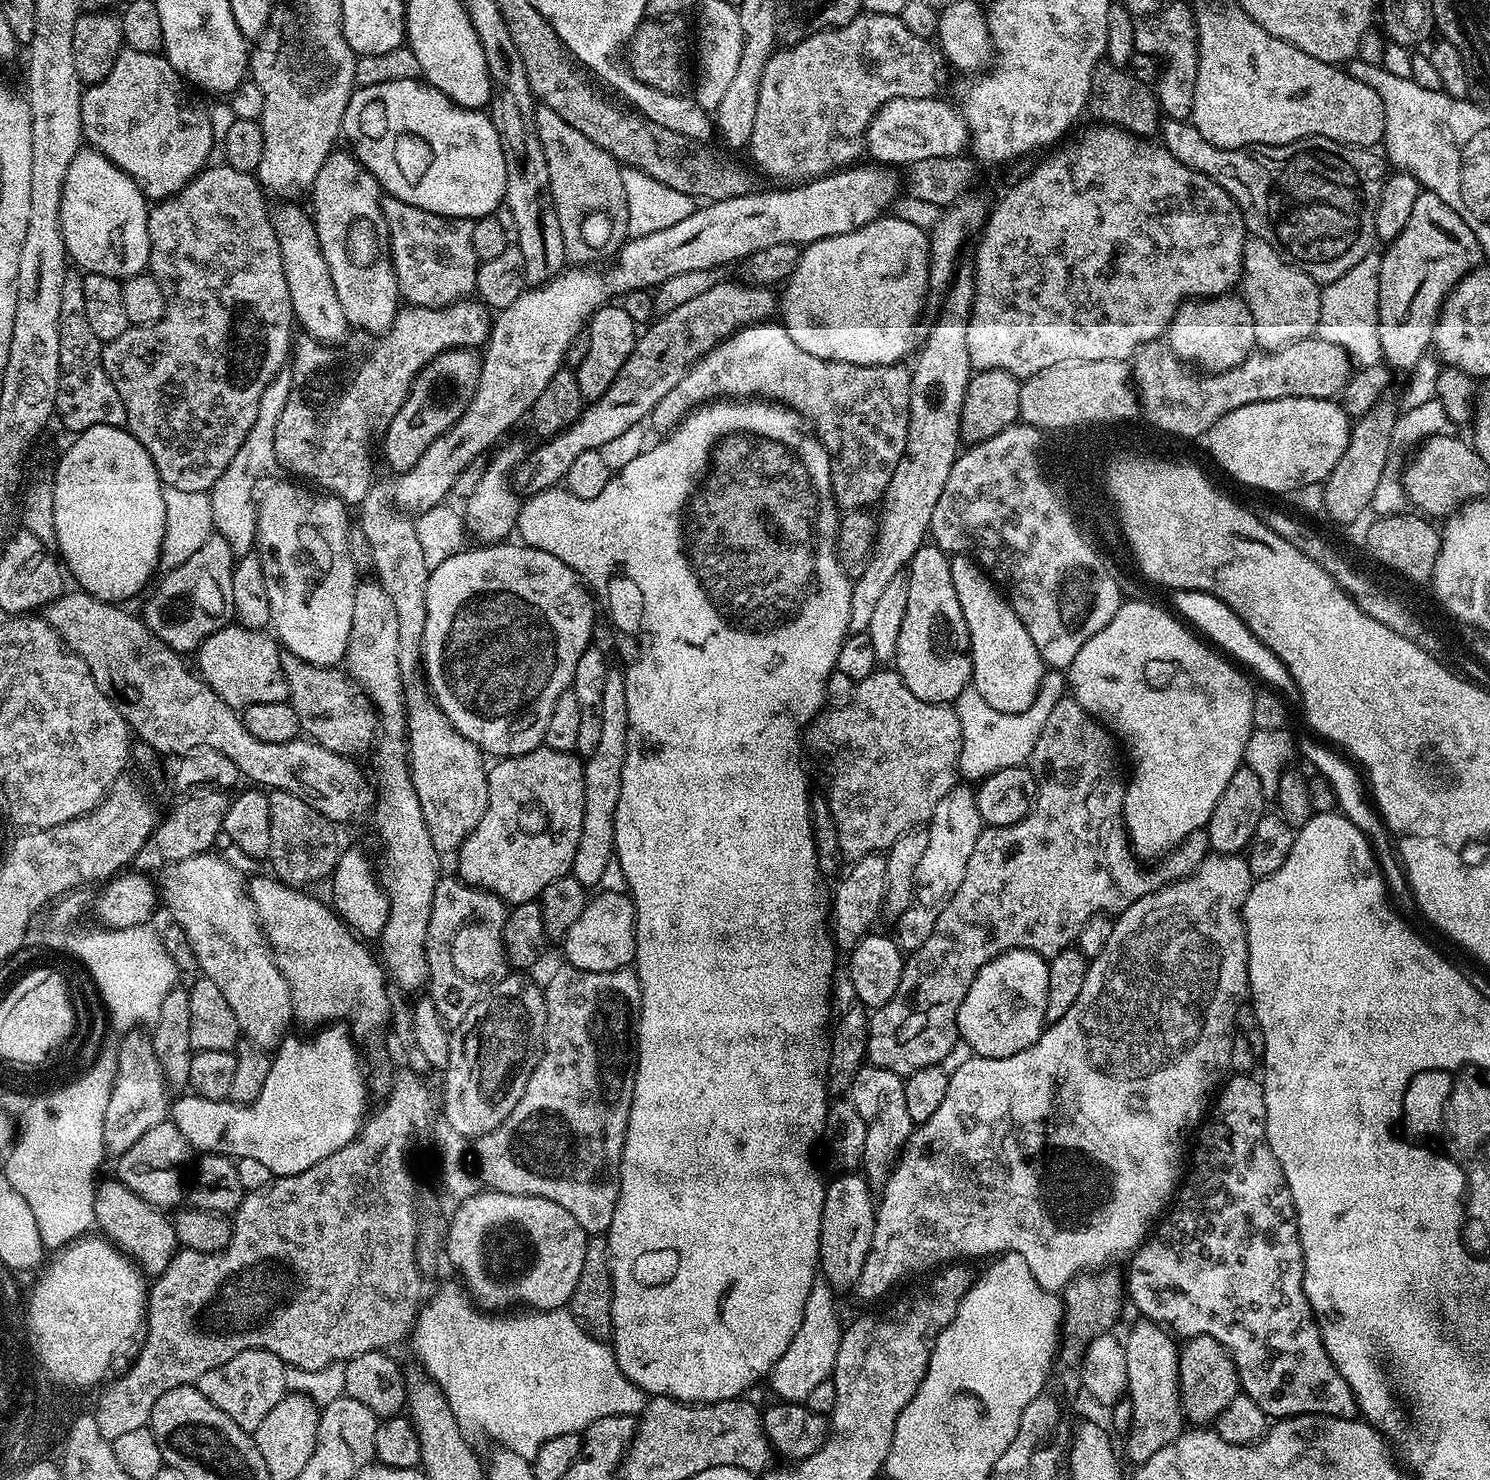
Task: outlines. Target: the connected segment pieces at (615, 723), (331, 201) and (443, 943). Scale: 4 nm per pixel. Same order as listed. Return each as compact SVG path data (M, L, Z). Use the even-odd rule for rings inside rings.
M609 667L606 674L606 686L602 686L602 730L598 747L594 754L584 760L584 813L582 814L582 838L578 838L578 854L574 854L571 875L578 883L585 886L599 885L602 870L606 870L606 862L614 859L614 813L618 794L622 794L622 766L626 758L626 738L630 726L630 714L626 714L626 682L624 673L619 667Z
M333 150L326 162L322 162L322 168L314 178L310 189L311 196L310 216L316 225L320 253L326 258L326 266L330 266L330 278L334 282L334 290L338 293L338 302L342 302L342 314L353 329L361 328L362 331L368 332L364 334L387 332L402 307L402 297L392 270L392 257L388 251L388 227L380 206L380 184L374 174L364 169L364 165L351 151Z
M441 875L434 890L434 902L430 910L430 926L426 930L426 958L428 959L428 983L426 992L432 998L437 1012L449 1029L455 1030L472 1015L477 1002L493 984L502 982L509 975L508 953L504 951L504 921L510 915L509 905L485 888L465 884L455 875Z

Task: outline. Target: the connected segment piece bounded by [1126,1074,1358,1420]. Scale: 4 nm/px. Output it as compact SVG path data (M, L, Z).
M1236 1074L1231 1077L1233 1080L1223 1085L1219 1089L1218 1095L1215 1097L1214 1103L1211 1105L1210 1111L1207 1113L1206 1119L1203 1121L1202 1127L1199 1129L1200 1141L1196 1144L1196 1153L1191 1153L1190 1167L1186 1172L1186 1179L1181 1183L1175 1197L1174 1203L1167 1209L1166 1215L1153 1227L1149 1237L1136 1249L1134 1255L1127 1261L1128 1272L1126 1271L1126 1296L1134 1307L1140 1311L1139 1315L1145 1320L1153 1320L1157 1326L1167 1330L1173 1337L1187 1338L1190 1336L1209 1336L1214 1338L1218 1343L1224 1345L1224 1349L1232 1355L1234 1366L1238 1370L1238 1378L1240 1379L1240 1387L1243 1395L1249 1396L1254 1402L1258 1402L1258 1406L1270 1418L1287 1418L1289 1416L1306 1416L1315 1414L1317 1416L1337 1416L1343 1420L1351 1420L1357 1415L1356 1399L1350 1390L1350 1386L1346 1382L1346 1378L1342 1378L1342 1374L1338 1374L1338 1370L1334 1366L1334 1362L1330 1362L1330 1354L1326 1354L1326 1346L1322 1342L1322 1334L1320 1328L1316 1324L1316 1315L1312 1313L1310 1302L1304 1293L1304 1255L1302 1254L1302 1242L1300 1241L1300 1231L1298 1230L1298 1222L1296 1221L1296 1207L1294 1206L1294 1198L1290 1194L1290 1186L1286 1182L1286 1174L1282 1174L1282 1166L1278 1166L1278 1158L1274 1158L1274 1154L1268 1145L1266 1138L1266 1098L1264 1097L1263 1083L1255 1075L1252 1074Z

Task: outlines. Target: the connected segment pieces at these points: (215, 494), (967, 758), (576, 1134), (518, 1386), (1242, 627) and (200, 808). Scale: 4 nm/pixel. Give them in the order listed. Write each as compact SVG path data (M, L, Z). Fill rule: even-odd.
M281 370L262 390L258 398L258 414L254 417L254 426L250 426L250 434L246 434L246 442L238 446L238 454L230 458L230 466L222 470L222 478L214 482L210 489L212 497L212 526L215 535L226 538L233 557L247 556L253 551L256 541L256 513L258 500L256 487L278 465L274 454L274 429L278 426L278 418L290 396L292 385L291 371ZM252 495L254 495L252 497Z
M1060 670L1045 671L1044 681L1040 684L1034 702L1024 712L1003 712L994 710L982 694L974 686L969 686L958 694L954 702L958 722L962 726L962 750L958 761L958 772L973 782L979 782L984 777L998 770L1019 768L1027 765L1032 759L1032 751L1042 734L1042 726L1046 726L1046 718L1050 718L1050 710L1066 694L1066 676Z
M561 966L548 984L543 985L546 1002L546 1030L544 1031L544 1052L540 1055L538 1066L534 1066L534 1074L530 1074L530 1082L526 1082L526 1090L522 1090L522 1098L518 1098L518 1106L506 1114L506 1118L494 1130L479 1137L474 1144L474 1164L478 1169L481 1181L493 1192L518 1194L519 1196L537 1196L550 1198L550 1202L558 1202L562 1210L567 1210L582 1230L589 1234L607 1233L610 1222L614 1218L614 1206L620 1193L620 1163L624 1153L624 1139L628 1133L630 1106L634 1098L634 1078L636 1077L636 1030L634 1027L634 1010L640 1007L640 979L635 971L619 968L613 972L587 972L577 968Z
M455 1283L442 1285L427 1297L416 1318L410 1345L416 1351L417 1362L424 1367L423 1375L440 1388L461 1428L480 1427L500 1443L497 1445L501 1449L531 1458L538 1454L542 1442L550 1442L558 1434L583 1434L598 1418L639 1417L644 1411L646 1394L622 1374L611 1343L590 1338L567 1307L549 1312L489 1314L477 1307L463 1283Z
M1175 589L1172 593L1173 609L1177 615L1186 621L1197 633L1208 639L1217 649L1234 659L1239 665L1246 664L1254 673L1258 674L1271 689L1283 694L1289 703L1297 703L1300 691L1293 676L1286 670L1285 663L1264 642L1262 642L1245 623L1238 618L1232 608L1226 606L1221 599L1204 591L1186 591Z
M206 791L193 793L184 800L168 817L161 819L157 823L156 827L152 830L152 837L144 843L142 850L138 850L136 859L134 861L135 867L139 869L141 873L151 873L151 868L155 870L163 869L165 866L178 862L179 860L185 860L191 856L196 856L198 853L204 853L211 851L214 846L214 842L217 838L221 837L223 831L223 822L225 812L228 809L229 795L223 791Z

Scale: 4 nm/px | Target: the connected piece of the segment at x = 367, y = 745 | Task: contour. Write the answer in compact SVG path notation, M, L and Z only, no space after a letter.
M281 651L280 665L288 687L287 703L292 705L294 714L298 714L301 733L307 739L315 740L317 744L326 746L326 750L330 750L334 754L353 758L360 758L363 752L371 753L373 751L378 740L380 717L368 693L355 680L345 675L339 667L319 668L316 664L298 658L293 652Z

